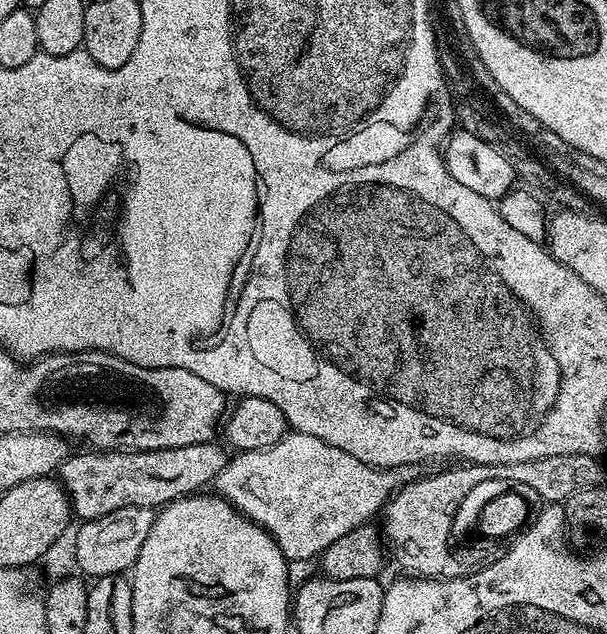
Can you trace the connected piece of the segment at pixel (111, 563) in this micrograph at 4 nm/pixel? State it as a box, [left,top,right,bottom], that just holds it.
[75,507,156,578]

